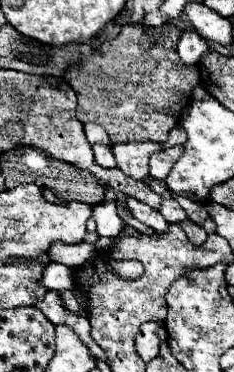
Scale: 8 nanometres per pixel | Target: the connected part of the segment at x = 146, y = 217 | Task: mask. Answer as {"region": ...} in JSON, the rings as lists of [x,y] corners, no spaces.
{"region":[[[127,198],[127,204],[129,204],[131,214],[133,214],[137,220],[147,226],[151,226],[151,228],[155,228],[157,232],[167,232],[169,222],[167,222],[157,210],[153,210],[153,208],[147,206],[147,204],[141,204],[139,200],[133,200],[133,198]]]}

